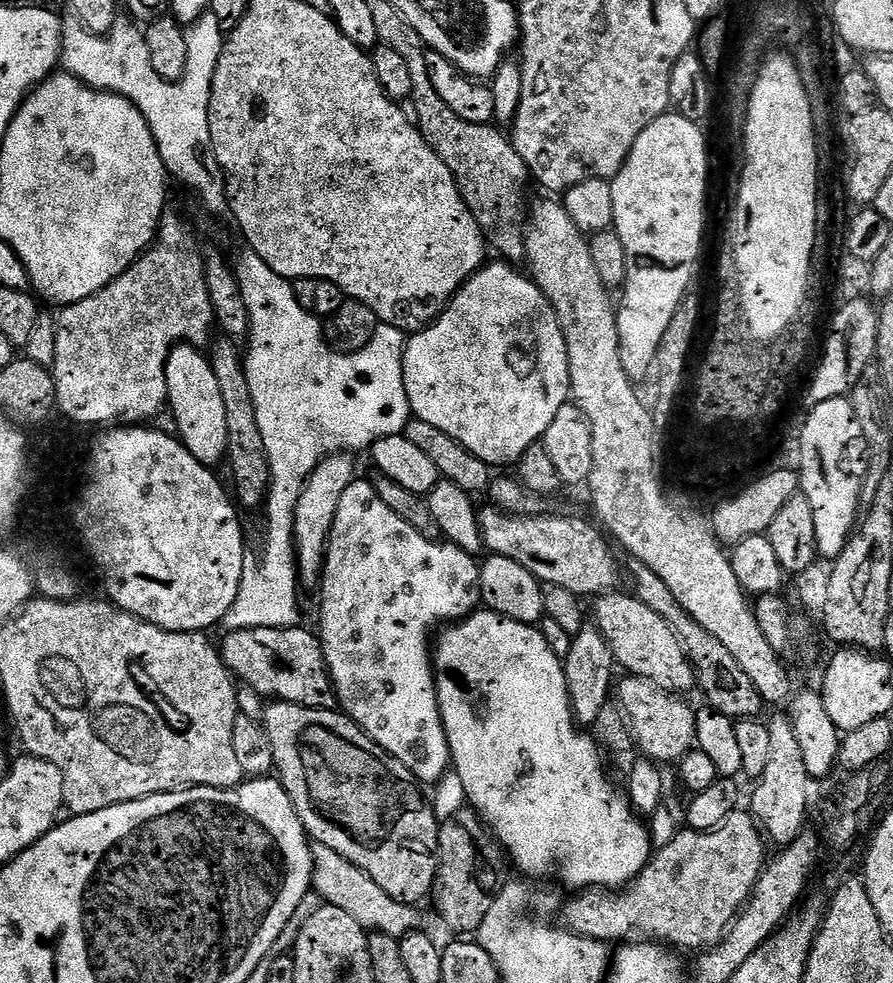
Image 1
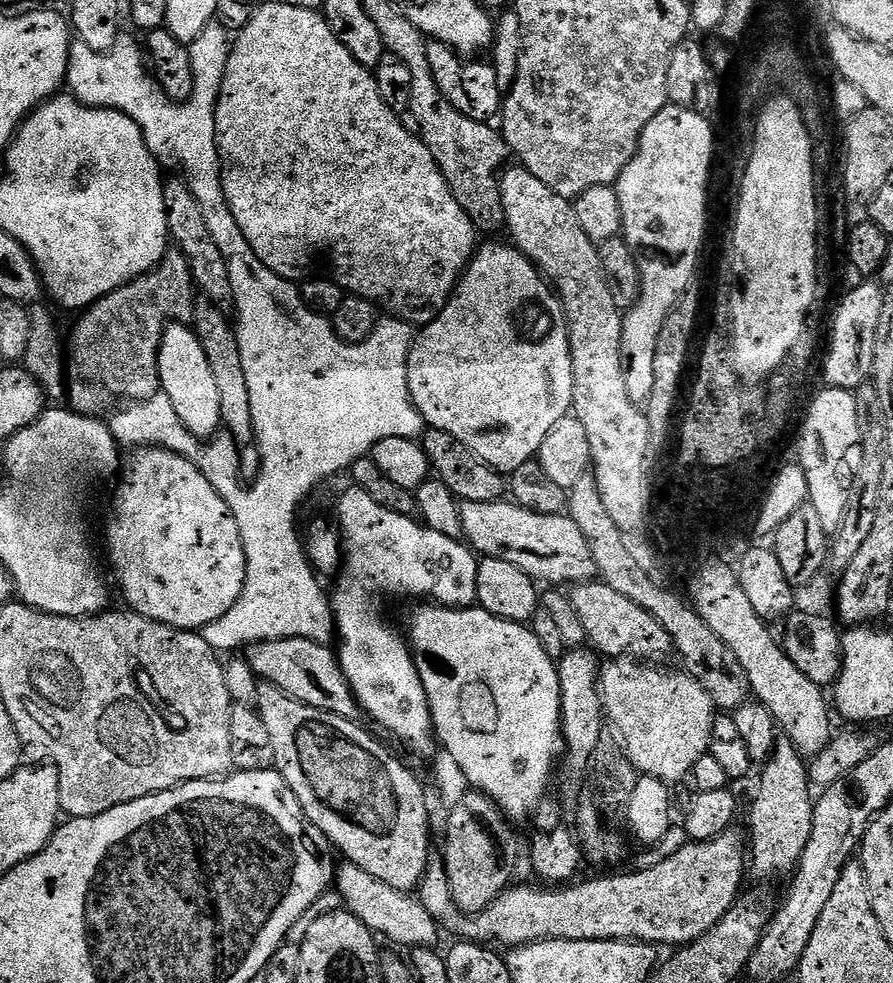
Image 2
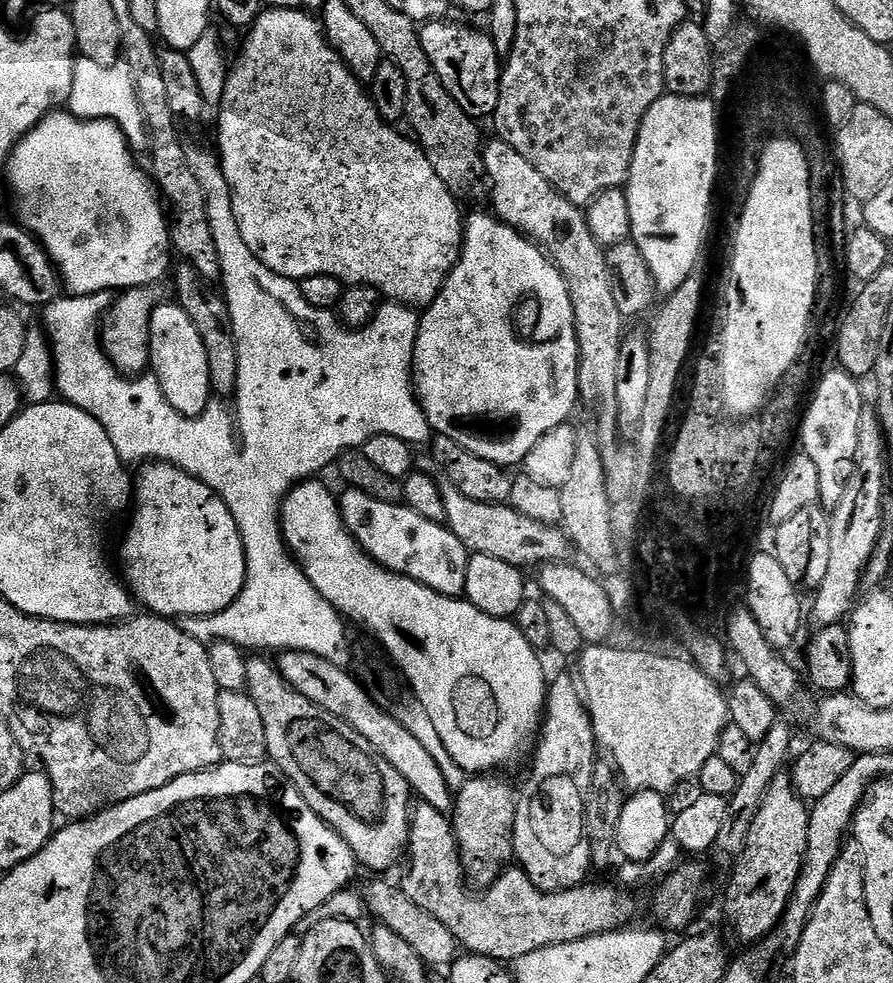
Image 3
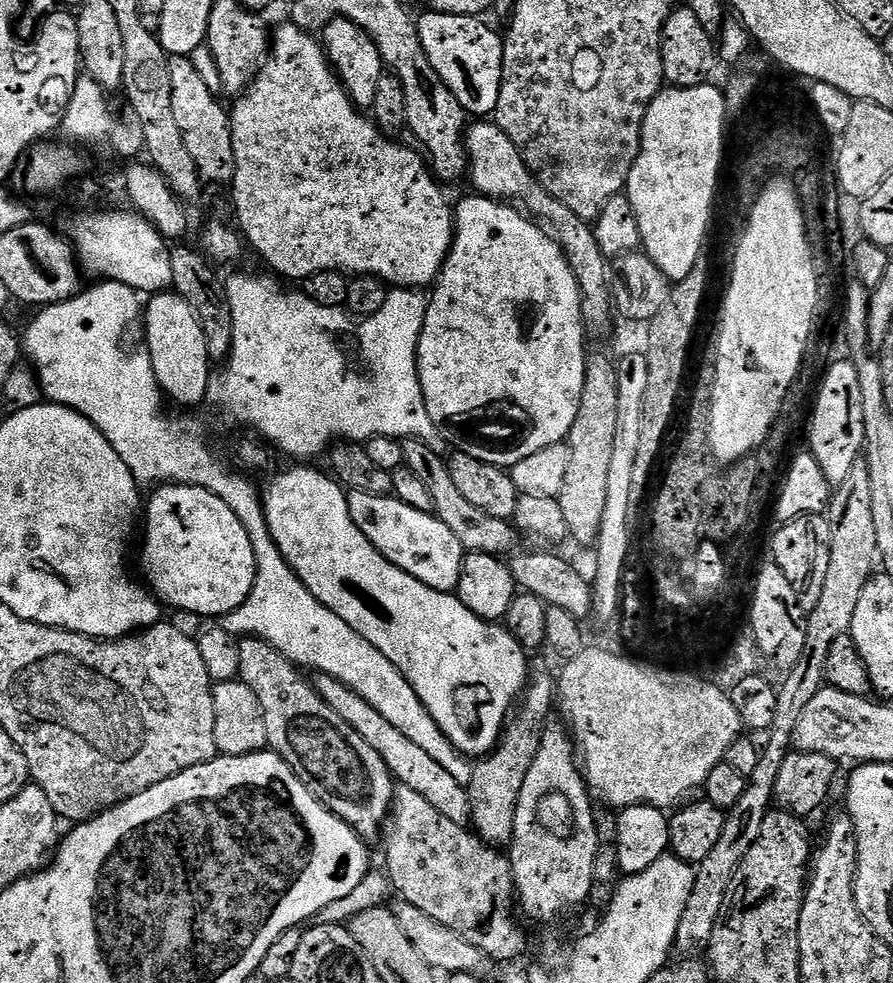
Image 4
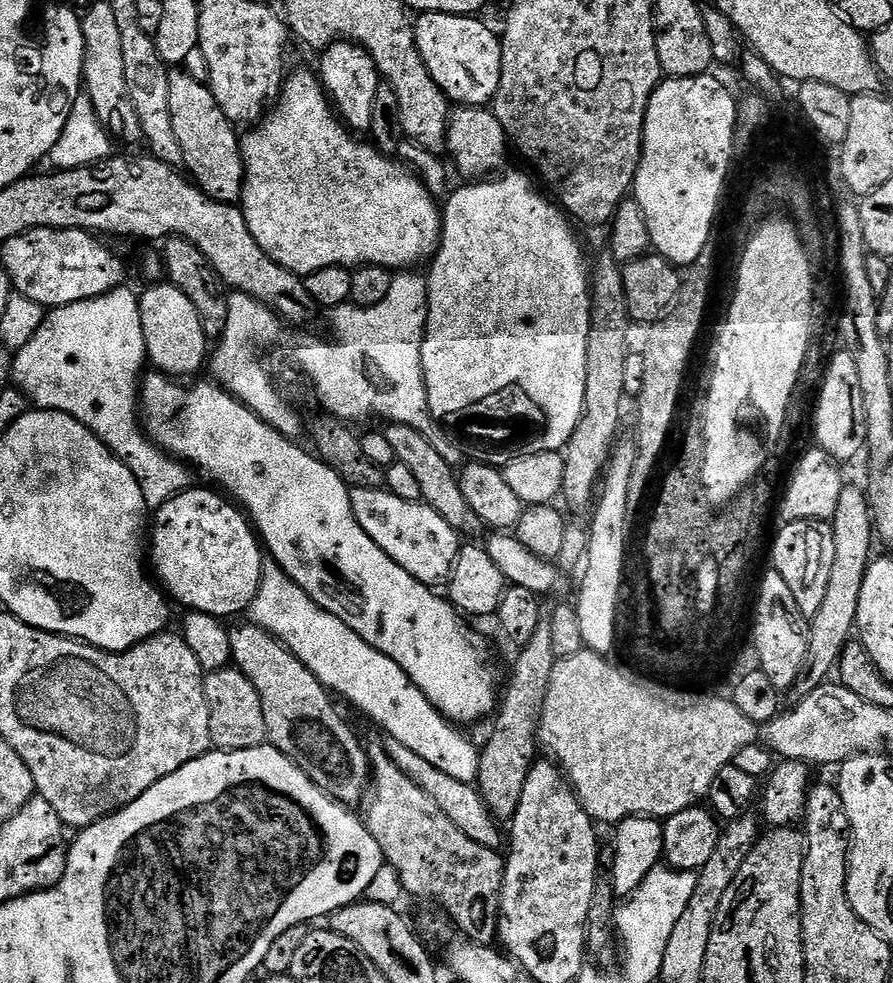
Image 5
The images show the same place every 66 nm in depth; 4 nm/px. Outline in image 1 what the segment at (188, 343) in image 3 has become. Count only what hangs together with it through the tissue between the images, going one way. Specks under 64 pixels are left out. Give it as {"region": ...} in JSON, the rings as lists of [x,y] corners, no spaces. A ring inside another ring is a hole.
{"region":[[[178,344],[168,355],[166,366],[166,386],[168,387],[167,407],[172,408],[176,419],[175,431],[179,439],[190,450],[198,462],[209,466],[225,459],[228,451],[226,438],[226,406],[222,403],[222,390],[218,387],[218,378],[214,378],[211,359],[204,356],[199,347],[190,344]],[[180,431],[180,432],[179,432]]]}

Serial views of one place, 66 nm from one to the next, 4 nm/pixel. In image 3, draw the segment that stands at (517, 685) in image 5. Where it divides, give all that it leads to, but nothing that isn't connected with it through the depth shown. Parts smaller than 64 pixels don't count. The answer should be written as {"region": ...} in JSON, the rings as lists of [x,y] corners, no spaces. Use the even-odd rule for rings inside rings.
{"region":[[[472,774],[454,796],[450,813],[460,851],[464,879],[473,889],[491,888],[501,872],[513,863],[512,823],[516,817],[517,789],[492,774]]]}

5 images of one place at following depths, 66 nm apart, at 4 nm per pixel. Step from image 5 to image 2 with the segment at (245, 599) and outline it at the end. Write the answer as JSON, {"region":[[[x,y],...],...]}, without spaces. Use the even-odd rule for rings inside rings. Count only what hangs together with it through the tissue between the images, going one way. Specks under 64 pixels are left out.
{"region":[[[138,448],[127,453],[119,473],[120,485],[116,488],[116,497],[112,500],[112,517],[108,520],[108,556],[112,559],[112,568],[116,571],[116,580],[128,599],[127,607],[139,614],[150,618],[154,622],[162,622],[171,628],[186,628],[189,630],[202,630],[210,622],[222,618],[226,610],[238,602],[242,594],[242,586],[246,582],[246,554],[242,550],[242,534],[238,534],[238,522],[234,522],[234,514],[230,514],[230,506],[214,490],[214,486],[206,480],[206,474],[194,466],[185,456],[179,456],[165,448]]]}

